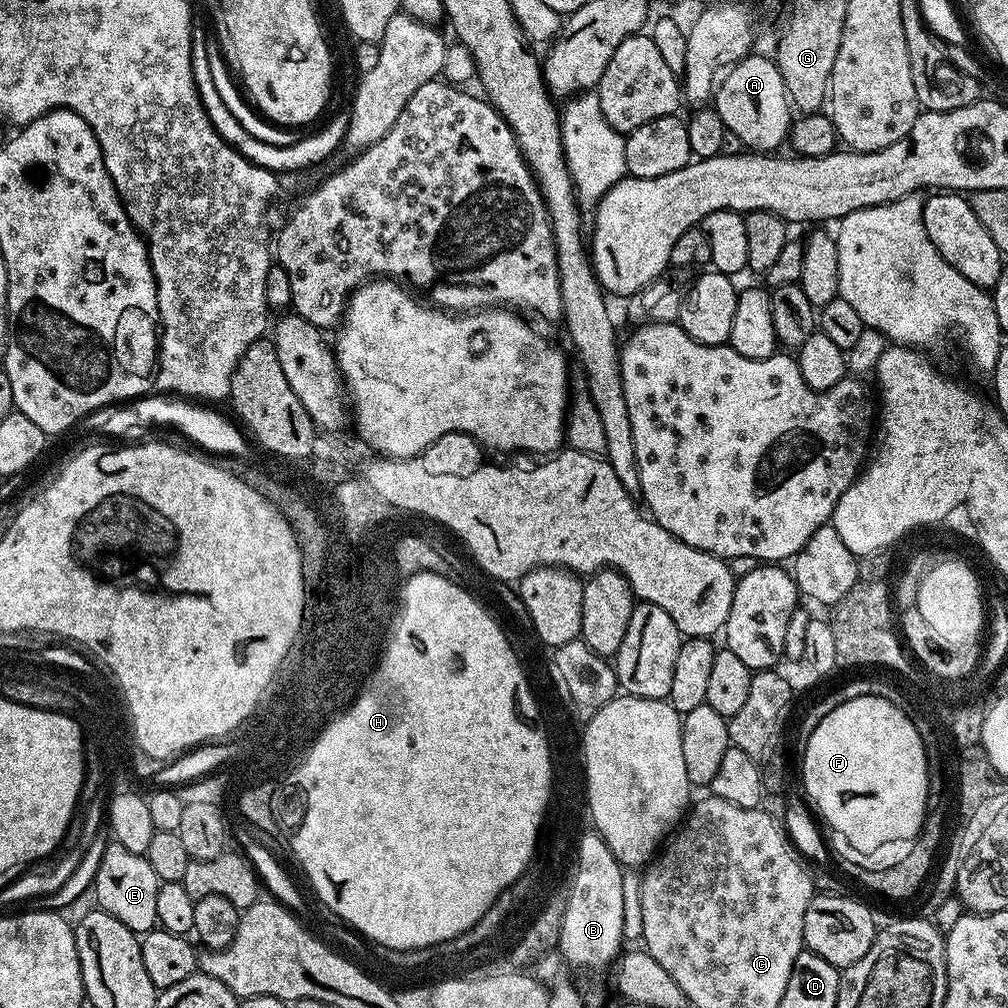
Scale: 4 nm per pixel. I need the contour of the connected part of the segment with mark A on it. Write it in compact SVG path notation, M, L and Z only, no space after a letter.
M749 54L738 63L732 65L723 73L718 87L714 93L714 107L716 113L729 132L738 134L741 145L753 152L772 154L777 151L780 143L787 141L790 136L790 125L794 119L793 109L790 107L788 91L782 82L782 74L778 70L775 59Z

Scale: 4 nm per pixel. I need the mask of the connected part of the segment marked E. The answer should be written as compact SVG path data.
M109 842L102 854L94 883L94 893L99 911L110 914L122 922L130 931L137 934L152 931L157 927L157 899L161 881L150 867L147 855L126 850L126 846Z

